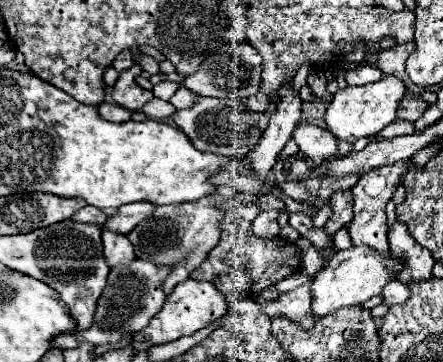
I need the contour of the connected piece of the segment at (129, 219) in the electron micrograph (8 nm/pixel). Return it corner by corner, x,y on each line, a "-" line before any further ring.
137,202
137,204
125,204
117,210
115,216
111,216
107,222
105,222
105,228
113,228
115,232
121,232
121,234
127,234
131,232
141,220
149,218
151,212
153,212
155,204
151,202

